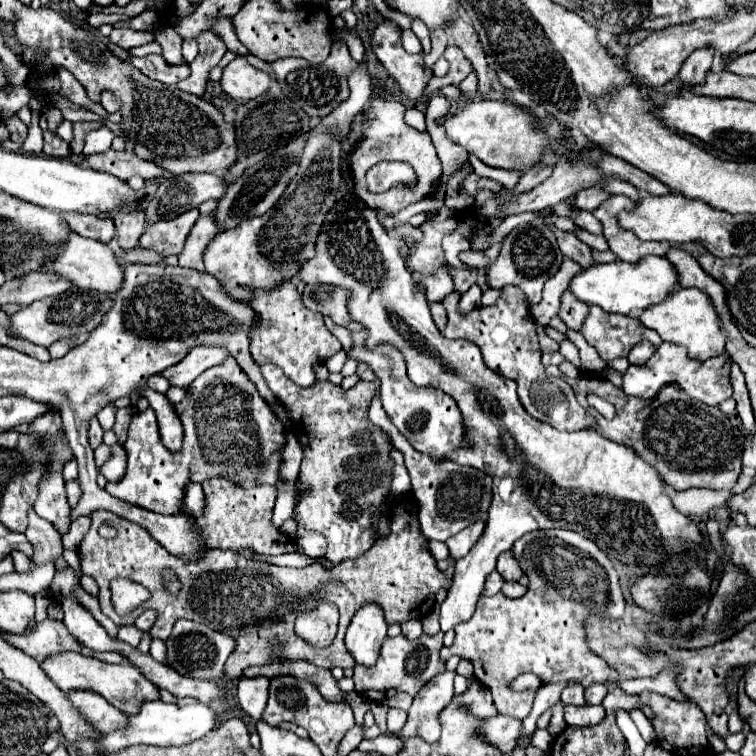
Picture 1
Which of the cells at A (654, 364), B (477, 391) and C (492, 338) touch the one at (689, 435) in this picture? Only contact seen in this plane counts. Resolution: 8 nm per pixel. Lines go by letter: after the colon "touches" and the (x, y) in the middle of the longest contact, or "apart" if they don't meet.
A: touches (649, 397)
B: touches (634, 453)
C: touches (588, 413)

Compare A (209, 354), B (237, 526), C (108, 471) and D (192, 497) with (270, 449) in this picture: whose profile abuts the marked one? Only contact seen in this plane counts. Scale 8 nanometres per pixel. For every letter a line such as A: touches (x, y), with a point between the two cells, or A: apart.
A: touches (208, 368)
B: touches (238, 482)
C: touches (125, 467)
D: touches (184, 493)

